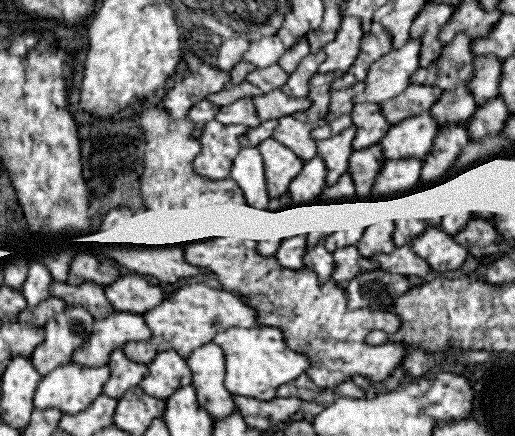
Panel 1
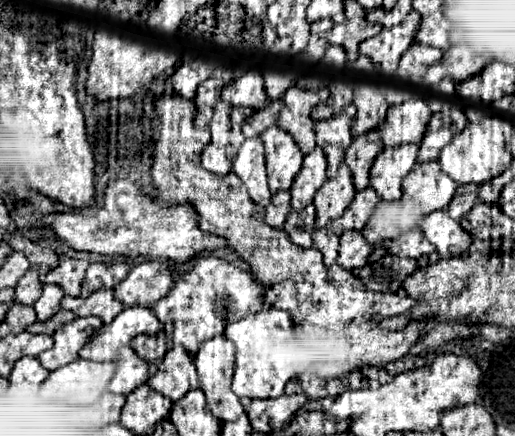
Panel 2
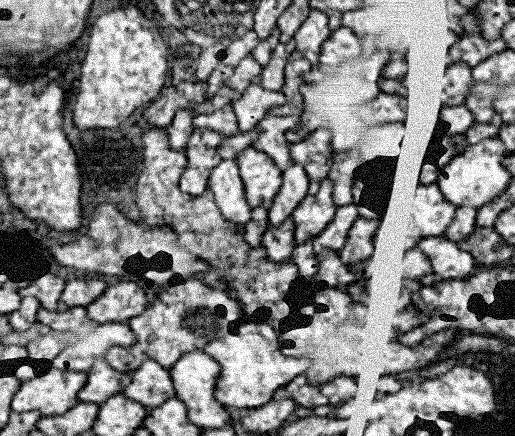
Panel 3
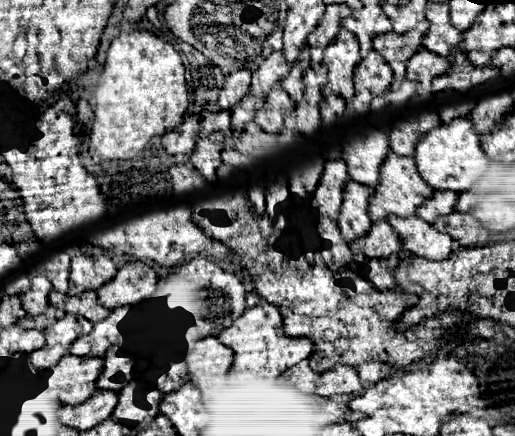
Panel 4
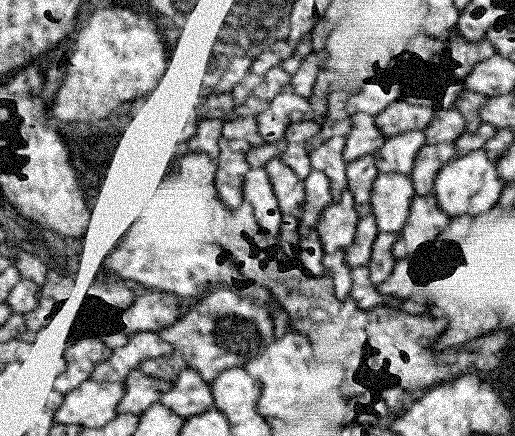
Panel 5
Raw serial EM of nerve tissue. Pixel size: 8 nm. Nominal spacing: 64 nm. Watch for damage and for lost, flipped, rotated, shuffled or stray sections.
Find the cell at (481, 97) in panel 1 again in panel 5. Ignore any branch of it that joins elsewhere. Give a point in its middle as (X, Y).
(468, 104)

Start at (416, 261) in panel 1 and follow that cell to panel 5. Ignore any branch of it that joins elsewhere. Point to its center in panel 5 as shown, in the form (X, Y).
(402, 283)

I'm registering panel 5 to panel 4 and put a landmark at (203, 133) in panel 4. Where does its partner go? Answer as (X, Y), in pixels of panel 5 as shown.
(206, 114)

